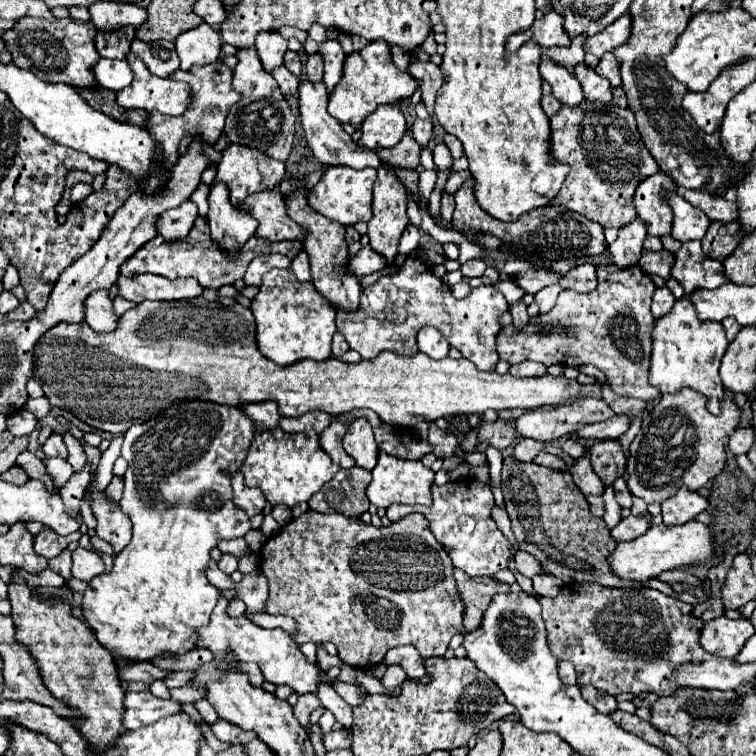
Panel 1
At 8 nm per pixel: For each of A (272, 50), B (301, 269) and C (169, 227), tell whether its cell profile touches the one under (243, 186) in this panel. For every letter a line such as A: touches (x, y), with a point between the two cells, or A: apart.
A: apart
B: apart
C: apart

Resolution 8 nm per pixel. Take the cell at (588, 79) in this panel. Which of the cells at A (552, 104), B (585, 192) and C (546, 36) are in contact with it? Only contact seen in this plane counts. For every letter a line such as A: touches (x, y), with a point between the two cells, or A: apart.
A: apart
B: touches (597, 102)
C: apart

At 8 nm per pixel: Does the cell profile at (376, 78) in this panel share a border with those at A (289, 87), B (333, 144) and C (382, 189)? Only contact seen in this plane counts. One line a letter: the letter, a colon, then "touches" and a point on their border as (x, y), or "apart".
A: apart
B: touches (329, 113)
C: apart

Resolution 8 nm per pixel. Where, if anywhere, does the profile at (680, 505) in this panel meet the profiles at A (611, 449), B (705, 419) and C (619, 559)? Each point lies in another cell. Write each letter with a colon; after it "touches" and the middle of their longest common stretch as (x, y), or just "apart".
A: apart
B: touches (678, 489)
C: touches (677, 524)

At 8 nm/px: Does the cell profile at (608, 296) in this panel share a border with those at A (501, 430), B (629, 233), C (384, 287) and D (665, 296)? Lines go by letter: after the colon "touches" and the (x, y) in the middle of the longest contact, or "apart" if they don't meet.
A: apart
B: touches (623, 269)
C: touches (496, 344)
D: touches (651, 303)

